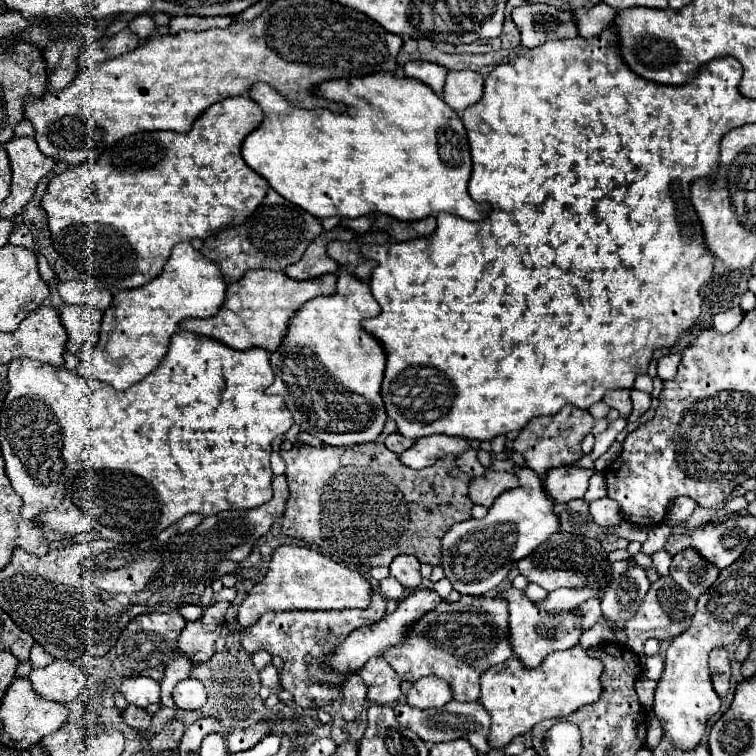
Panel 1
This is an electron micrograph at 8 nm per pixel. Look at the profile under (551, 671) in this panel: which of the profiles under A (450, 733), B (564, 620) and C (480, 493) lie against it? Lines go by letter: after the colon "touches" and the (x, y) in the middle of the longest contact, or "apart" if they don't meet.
A: touches (490, 723)
B: touches (543, 660)
C: apart

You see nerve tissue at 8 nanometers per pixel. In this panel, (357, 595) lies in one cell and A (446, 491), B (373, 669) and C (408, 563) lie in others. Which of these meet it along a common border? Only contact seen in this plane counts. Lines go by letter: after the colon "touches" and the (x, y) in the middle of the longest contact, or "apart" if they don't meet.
A: touches (334, 558)
B: apart
C: apart

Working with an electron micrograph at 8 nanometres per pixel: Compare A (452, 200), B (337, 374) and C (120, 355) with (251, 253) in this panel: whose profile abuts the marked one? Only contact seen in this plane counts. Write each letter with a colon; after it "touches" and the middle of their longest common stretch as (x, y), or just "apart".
A: touches (294, 203)
B: apart
C: touches (216, 264)

